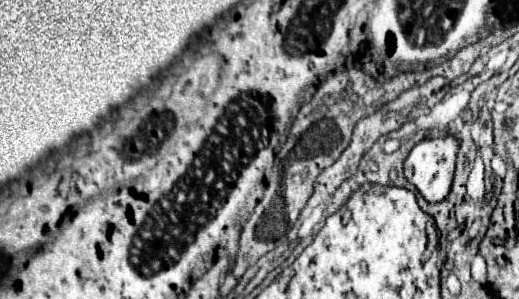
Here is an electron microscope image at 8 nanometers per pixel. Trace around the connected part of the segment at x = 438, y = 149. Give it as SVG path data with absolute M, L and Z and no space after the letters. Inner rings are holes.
M449 135L443 139L425 139L419 145L411 149L403 163L403 175L409 183L417 187L417 191L423 195L427 203L437 203L443 201L451 189L453 181L453 169L455 169L455 157L457 157L459 143Z

